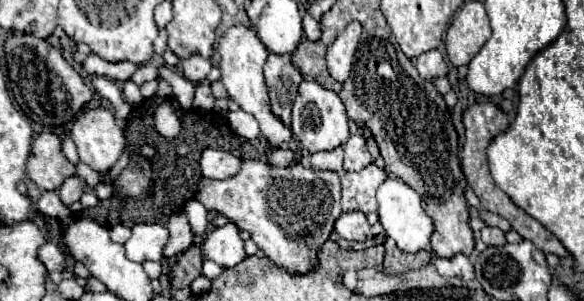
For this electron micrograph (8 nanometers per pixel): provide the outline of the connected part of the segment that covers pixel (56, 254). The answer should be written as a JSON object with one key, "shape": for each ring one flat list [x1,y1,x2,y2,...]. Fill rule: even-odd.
{"shape":[[43,243,37,251,37,259,45,265,45,269,51,273,51,271,63,271,65,269,65,255,63,251,59,249,59,245,53,245,53,243]]}

